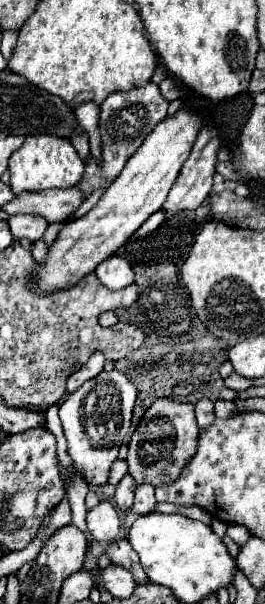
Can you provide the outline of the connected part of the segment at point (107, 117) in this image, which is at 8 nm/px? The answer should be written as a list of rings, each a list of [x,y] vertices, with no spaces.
[[[148,83],[144,87],[136,87],[130,91],[112,93],[100,107],[100,133],[102,133],[102,167],[90,157],[86,163],[86,175],[80,181],[80,189],[86,195],[92,195],[100,185],[118,177],[126,161],[136,153],[136,149],[144,143],[144,139],[154,131],[154,127],[166,119],[168,101],[160,95],[156,83]]]

